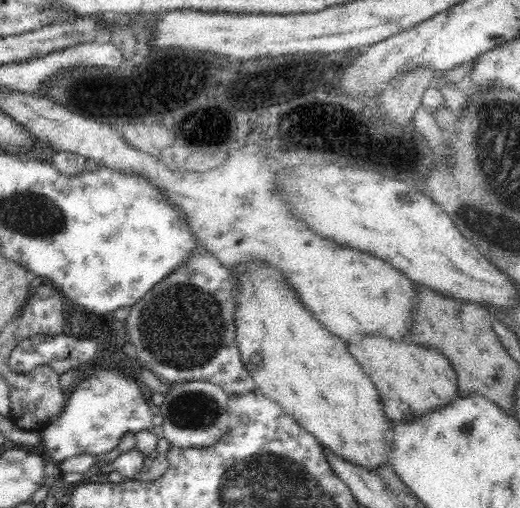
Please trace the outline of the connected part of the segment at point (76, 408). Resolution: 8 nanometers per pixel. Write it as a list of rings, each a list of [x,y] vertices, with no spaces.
[[[111,364],[95,366],[85,373],[84,380],[69,391],[63,411],[41,431],[49,459],[58,467],[76,455],[94,453],[101,456],[109,453],[116,449],[120,438],[129,431],[152,430],[154,412],[139,389],[133,371],[112,369]]]

